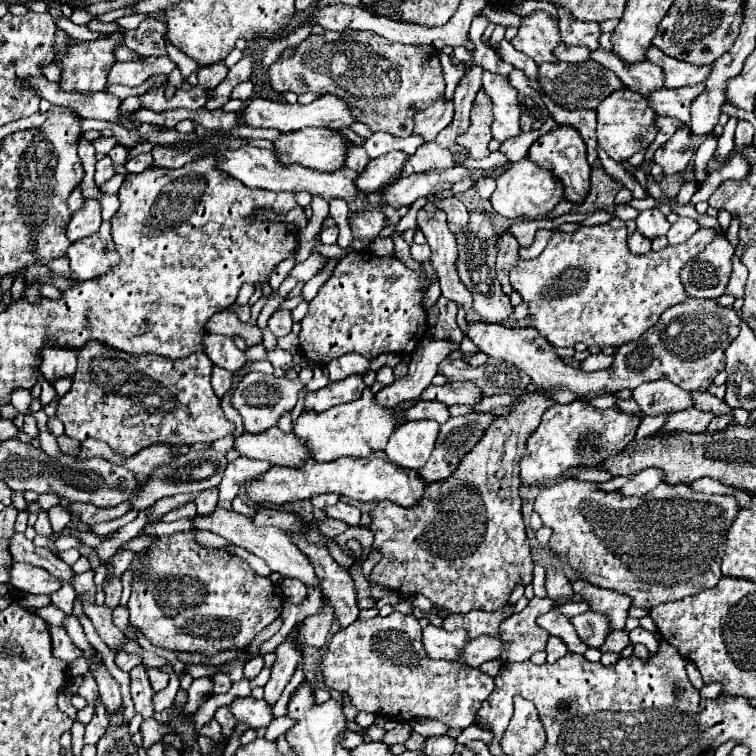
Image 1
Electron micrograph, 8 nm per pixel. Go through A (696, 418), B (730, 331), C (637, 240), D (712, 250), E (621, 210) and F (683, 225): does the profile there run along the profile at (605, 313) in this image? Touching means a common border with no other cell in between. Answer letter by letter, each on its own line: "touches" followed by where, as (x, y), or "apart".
A: apart
B: touches (653, 325)
C: touches (632, 251)
D: touches (688, 261)
E: touches (618, 218)
F: touches (687, 239)

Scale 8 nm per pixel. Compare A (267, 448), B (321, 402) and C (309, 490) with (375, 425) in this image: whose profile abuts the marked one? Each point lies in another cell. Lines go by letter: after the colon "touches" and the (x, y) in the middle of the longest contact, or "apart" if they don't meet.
A: touches (301, 442)
B: touches (336, 405)
C: touches (346, 456)

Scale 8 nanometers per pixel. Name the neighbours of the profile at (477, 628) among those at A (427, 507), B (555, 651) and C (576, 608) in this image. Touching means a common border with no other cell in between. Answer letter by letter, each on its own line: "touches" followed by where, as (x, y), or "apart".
A: touches (477, 608)
B: apart
C: apart

